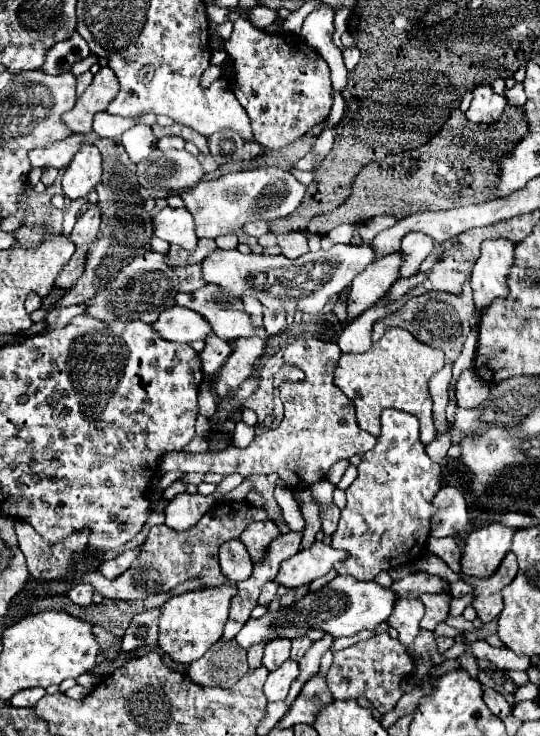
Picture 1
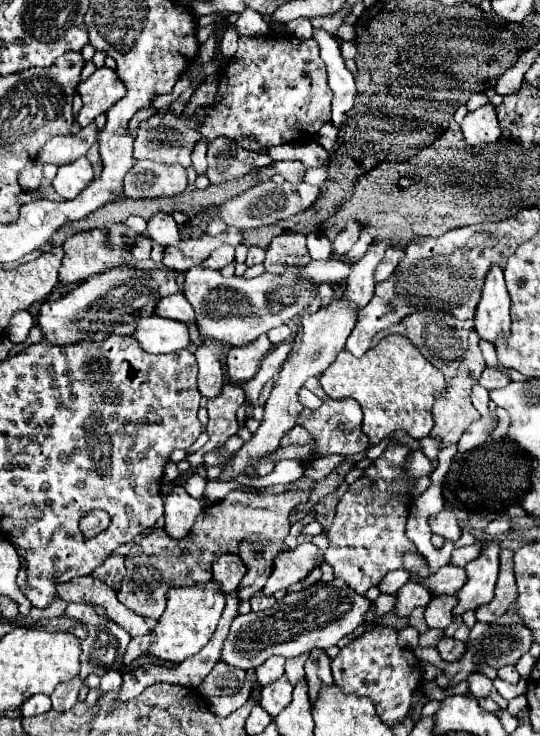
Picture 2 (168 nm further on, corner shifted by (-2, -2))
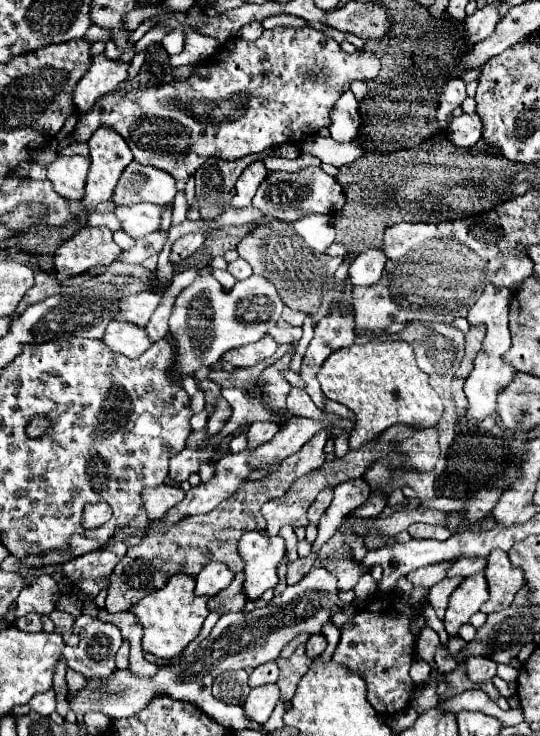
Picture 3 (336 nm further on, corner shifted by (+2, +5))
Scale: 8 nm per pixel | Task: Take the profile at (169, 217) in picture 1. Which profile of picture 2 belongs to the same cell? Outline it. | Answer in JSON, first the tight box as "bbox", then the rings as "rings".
{"bbox":[148,212,182,246],"rings":[[[160,212],[148,220],[148,234],[162,246],[172,246],[182,242],[182,232],[172,214]]]}

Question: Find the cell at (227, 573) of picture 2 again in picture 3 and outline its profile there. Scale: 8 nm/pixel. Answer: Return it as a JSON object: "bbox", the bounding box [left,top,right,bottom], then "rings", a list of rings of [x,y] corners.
{"bbox":[196,561,234,597],"rings":[[[212,561],[196,577],[196,595],[214,597],[216,593],[220,593],[222,589],[226,589],[232,583],[232,577],[234,577],[234,573],[226,565]]]}

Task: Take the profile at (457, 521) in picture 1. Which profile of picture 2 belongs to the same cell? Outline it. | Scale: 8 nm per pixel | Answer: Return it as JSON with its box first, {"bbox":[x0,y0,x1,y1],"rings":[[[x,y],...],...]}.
{"bbox":[430,508,462,540],"rings":[[[444,508],[442,512],[438,512],[436,516],[430,516],[430,528],[432,528],[434,534],[444,536],[446,540],[458,540],[460,534],[462,534],[460,520],[448,508]]]}

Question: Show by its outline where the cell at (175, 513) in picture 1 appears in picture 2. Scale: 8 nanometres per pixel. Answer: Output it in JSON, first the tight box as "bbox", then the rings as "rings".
{"bbox":[164,486,206,538],"rings":[[[176,486],[164,502],[164,530],[172,538],[184,538],[192,530],[196,516],[206,508],[202,498],[192,498],[182,486]]]}

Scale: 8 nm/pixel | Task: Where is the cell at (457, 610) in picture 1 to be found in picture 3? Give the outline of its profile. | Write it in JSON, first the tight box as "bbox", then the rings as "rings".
{"bbox":[444,573,488,637],"rings":[[[476,573],[452,593],[446,617],[444,617],[444,627],[450,637],[458,635],[458,629],[464,623],[470,623],[470,617],[480,611],[480,605],[488,601],[488,585],[484,579],[484,573]]]}

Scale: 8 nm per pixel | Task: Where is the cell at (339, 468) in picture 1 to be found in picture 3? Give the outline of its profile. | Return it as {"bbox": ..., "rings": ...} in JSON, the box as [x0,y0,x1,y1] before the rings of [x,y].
{"bbox":[318,341,444,449],"rings":[[[368,341],[366,345],[354,343],[346,349],[338,349],[336,353],[332,353],[332,357],[328,357],[328,361],[324,361],[318,373],[318,381],[328,399],[346,405],[356,415],[356,425],[350,433],[350,449],[358,449],[362,443],[376,439],[384,429],[388,429],[394,423],[412,425],[416,429],[434,427],[444,411],[442,399],[428,385],[428,375],[418,369],[414,351],[404,341]]]}

